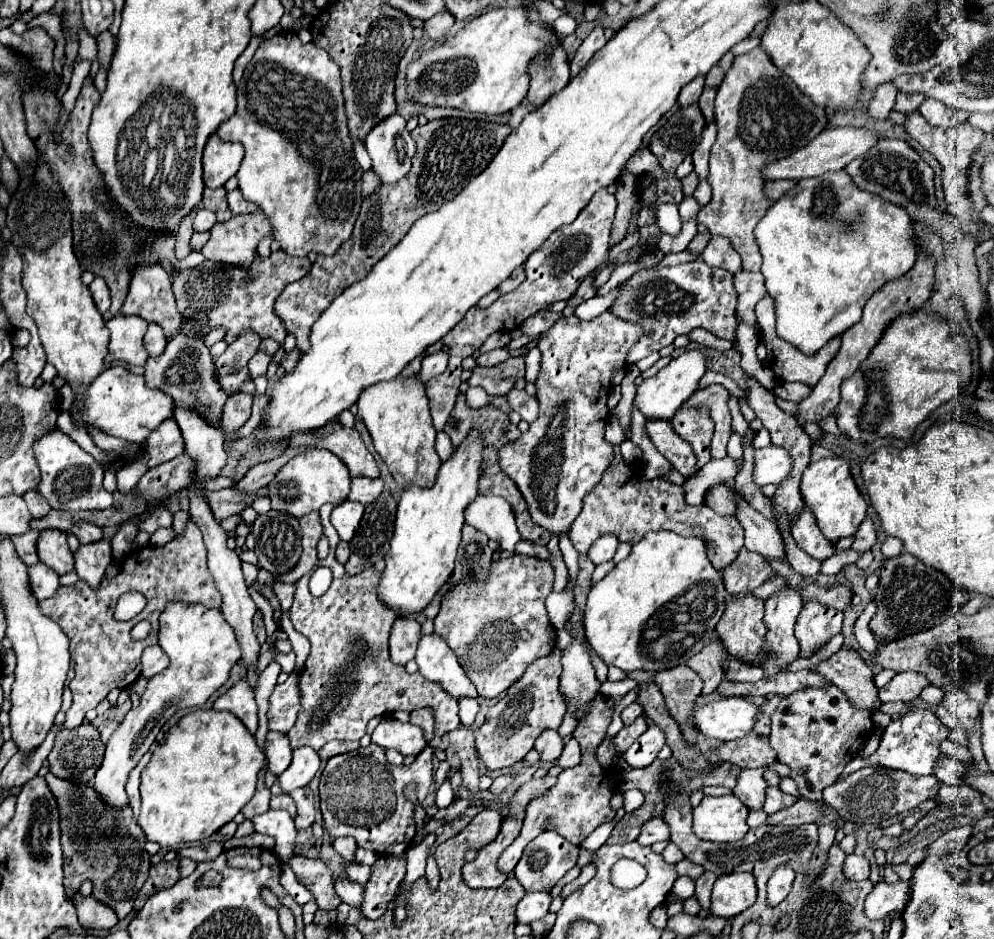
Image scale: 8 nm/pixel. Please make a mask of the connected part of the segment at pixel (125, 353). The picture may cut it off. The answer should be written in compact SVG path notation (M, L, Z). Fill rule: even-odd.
M118 313L106 323L110 331L108 341L108 355L104 357L106 365L112 365L114 361L126 361L130 365L144 365L148 359L148 353L144 351L142 337L148 329L148 323L140 317L128 317Z

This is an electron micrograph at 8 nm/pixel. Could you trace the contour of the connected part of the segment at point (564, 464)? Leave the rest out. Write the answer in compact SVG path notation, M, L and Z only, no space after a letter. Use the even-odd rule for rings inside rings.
M602 313L592 321L582 321L576 315L562 317L538 341L538 349L542 353L540 375L536 379L536 401L540 405L540 415L536 423L530 423L530 429L522 433L516 441L500 447L498 465L504 475L508 475L520 489L532 521L554 535L570 531L572 521L580 513L580 503L584 495L592 491L596 483L600 483L602 473L614 459L614 447L604 439L604 425L610 417L606 401L612 387L614 369L626 365L624 355L638 337L640 325L616 319L612 317L612 313Z

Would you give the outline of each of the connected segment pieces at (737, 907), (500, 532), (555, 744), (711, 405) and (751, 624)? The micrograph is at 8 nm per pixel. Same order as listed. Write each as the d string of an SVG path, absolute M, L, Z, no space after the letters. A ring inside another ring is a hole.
M730 873L716 879L712 889L710 913L716 917L734 917L756 901L756 883L748 873Z
M476 495L472 503L468 503L464 511L464 519L468 525L480 529L490 539L500 543L500 549L514 551L514 545L520 539L512 507L508 507L506 499L496 495Z
M544 731L544 735L540 735L540 739L536 741L536 751L540 753L540 761L544 763L554 763L562 755L562 749L564 743L558 731Z
M710 385L706 389L696 391L686 405L692 407L708 407L710 417L716 423L714 437L712 437L712 457L724 457L724 449L728 443L728 437L732 435L730 427L730 411L728 411L728 391L722 385Z
M744 591L726 601L726 611L716 625L716 635L730 657L734 657L746 665L760 665L760 657L766 653L764 637L768 631L762 617L764 617L764 599L754 597L752 591Z

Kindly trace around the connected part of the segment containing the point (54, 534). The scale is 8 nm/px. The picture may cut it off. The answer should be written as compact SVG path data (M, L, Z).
M56 529L40 531L40 537L36 541L36 551L42 563L52 567L58 575L64 575L74 569L72 553L66 543L66 533Z

